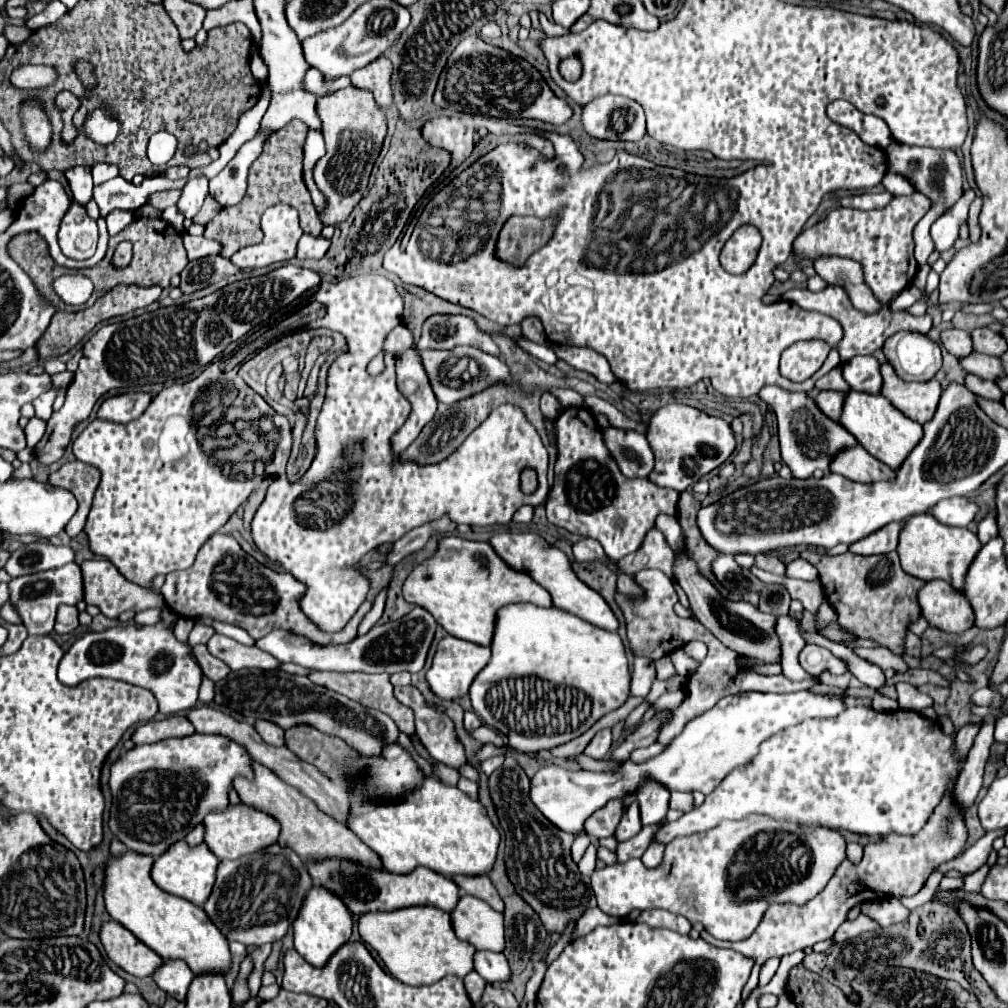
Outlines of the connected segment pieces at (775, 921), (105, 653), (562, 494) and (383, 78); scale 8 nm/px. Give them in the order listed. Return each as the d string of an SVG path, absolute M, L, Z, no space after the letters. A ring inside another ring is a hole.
M950 792L946 794L942 806L934 810L926 826L916 836L898 836L892 834L890 838L884 838L882 842L868 844L864 848L864 858L860 864L850 864L844 860L840 868L836 870L834 878L826 884L822 894L814 896L806 906L770 906L766 912L766 918L760 922L760 926L754 930L754 934L742 942L732 942L730 948L748 954L754 958L754 968L742 990L742 1000L745 1002L759 982L759 973L766 958L772 956L786 956L796 950L802 950L806 946L814 946L820 940L830 938L836 928L846 920L846 912L864 900L876 900L884 896L912 896L916 894L928 874L942 862L948 862L956 858L966 842L966 826L964 826L964 812L954 806L950 800Z
M172 610L162 612L162 624L158 626L116 626L102 632L88 632L78 638L64 654L58 666L58 680L66 686L78 686L90 678L112 678L150 690L162 714L176 714L192 710L198 700L200 668L190 658L190 648L180 644L170 630L178 616Z
M588 408L562 410L554 420L554 426L558 434L558 474L554 474L554 486L546 500L546 516L552 524L566 528L572 534L598 540L608 558L620 560L642 546L644 536L654 528L658 514L676 514L676 490L658 488L646 478L628 478L618 470L618 464L604 444L602 430ZM558 506L570 510L566 520L560 520L554 514Z
M380 56L368 66L354 70L350 78L354 86L368 88L374 94L374 100L380 108L388 108L392 104L390 74L392 74L392 62L386 56Z

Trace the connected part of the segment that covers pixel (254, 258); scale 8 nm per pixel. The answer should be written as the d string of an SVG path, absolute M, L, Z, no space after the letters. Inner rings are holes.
M288 204L270 206L262 214L262 232L264 240L260 244L246 246L230 258L238 268L258 268L292 260L296 244L304 234L298 224L298 212Z

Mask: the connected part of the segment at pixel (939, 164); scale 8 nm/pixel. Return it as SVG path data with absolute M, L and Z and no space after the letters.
M892 142L886 148L886 158L888 158L888 170L902 174L906 178L910 178L916 186L916 190L924 192L932 202L934 208L930 208L930 212L920 220L920 224L914 228L914 242L916 242L916 262L918 264L926 264L926 258L930 256L930 252L934 250L932 238L930 238L930 226L932 222L942 216L944 210L952 208L958 198L962 196L962 168L960 168L960 160L952 150L936 150L936 148L920 148L920 146L906 146L900 142Z

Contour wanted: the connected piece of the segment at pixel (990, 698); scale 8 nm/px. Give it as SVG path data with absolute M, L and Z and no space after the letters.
M980 688L980 690L974 692L972 700L974 700L974 704L978 704L978 706L990 706L990 704L996 702L996 692L992 692L990 688Z

